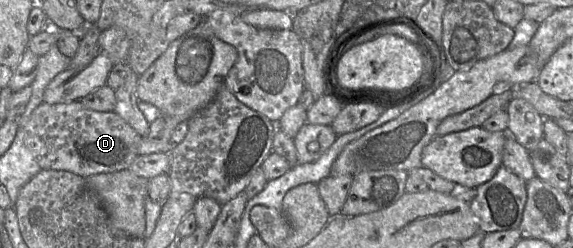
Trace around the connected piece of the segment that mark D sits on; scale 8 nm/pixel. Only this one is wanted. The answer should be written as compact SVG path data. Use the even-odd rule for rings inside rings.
M81 101L62 104L42 103L30 116L24 128L24 144L44 170L64 170L83 178L100 173L128 169L139 155L142 136L115 111L98 112L87 108Z

